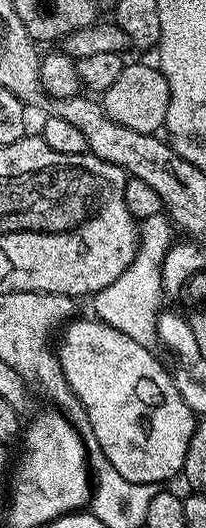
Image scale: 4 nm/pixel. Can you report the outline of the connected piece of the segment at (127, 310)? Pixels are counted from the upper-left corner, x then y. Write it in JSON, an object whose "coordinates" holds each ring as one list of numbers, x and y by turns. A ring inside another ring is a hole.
{"coordinates":[[138,230,137,250,130,267,93,297,95,317,130,336,138,344,153,347,158,340,157,324,164,300,162,264,165,262,166,252,173,244,174,238,160,238,160,230]]}

